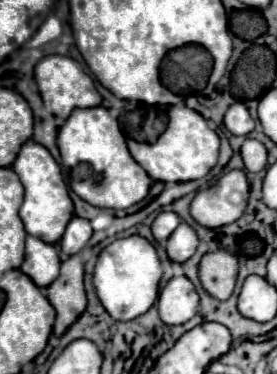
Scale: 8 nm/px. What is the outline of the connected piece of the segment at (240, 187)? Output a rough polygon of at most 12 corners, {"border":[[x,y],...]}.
{"border":[[232,169],[200,191],[192,217],[216,229],[238,221],[248,179]]}

